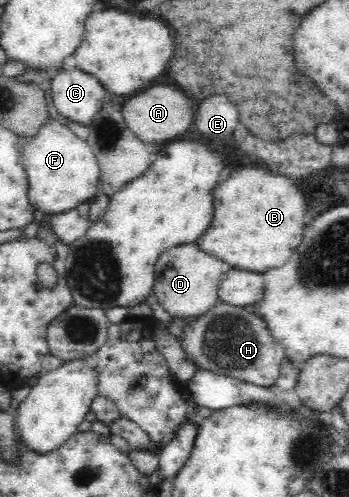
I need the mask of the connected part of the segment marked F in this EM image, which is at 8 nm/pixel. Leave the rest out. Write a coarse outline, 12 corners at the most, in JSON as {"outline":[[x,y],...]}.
{"outline":[[51,119],[22,150],[27,199],[55,218],[100,193],[100,168]]}

